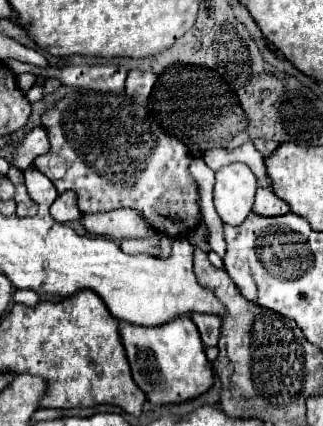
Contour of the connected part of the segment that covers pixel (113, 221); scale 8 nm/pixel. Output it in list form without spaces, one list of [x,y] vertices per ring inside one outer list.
[[[116,209],[108,213],[94,213],[82,219],[84,227],[96,235],[112,235],[116,239],[150,239],[158,235],[142,215],[134,209]]]

